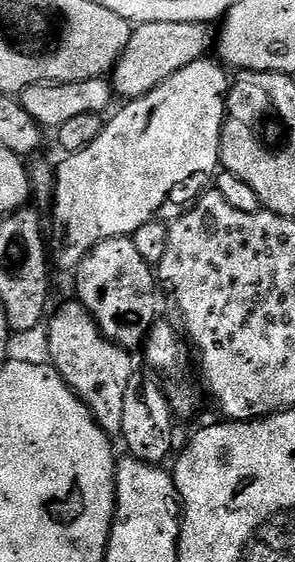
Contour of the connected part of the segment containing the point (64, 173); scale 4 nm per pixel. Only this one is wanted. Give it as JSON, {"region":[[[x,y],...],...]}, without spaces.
{"region":[[[213,58],[183,66],[155,90],[128,101],[126,108],[107,120],[99,148],[88,144],[56,165],[51,197],[51,236],[57,239],[51,244],[51,260],[56,267],[58,264],[65,272],[80,269],[82,260],[97,245],[132,237],[139,226],[147,226],[162,215],[160,212],[167,211],[173,204],[173,160],[169,156],[197,156],[197,180],[210,183],[221,164],[220,134],[227,119],[225,102],[227,106],[231,80],[224,71]]]}

